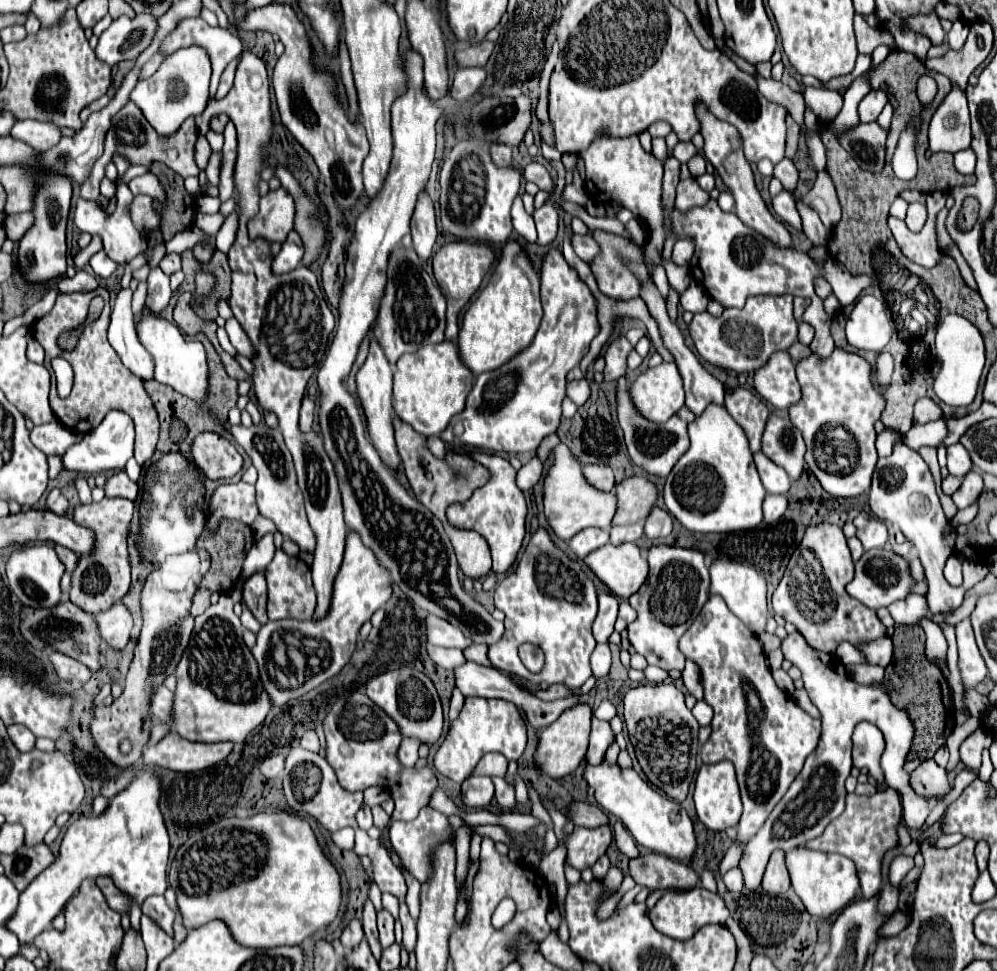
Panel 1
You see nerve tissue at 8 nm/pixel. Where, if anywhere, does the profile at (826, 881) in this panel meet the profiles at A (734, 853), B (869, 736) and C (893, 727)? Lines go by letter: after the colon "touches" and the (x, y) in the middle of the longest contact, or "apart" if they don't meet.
A: apart
B: apart
C: touches (795, 848)

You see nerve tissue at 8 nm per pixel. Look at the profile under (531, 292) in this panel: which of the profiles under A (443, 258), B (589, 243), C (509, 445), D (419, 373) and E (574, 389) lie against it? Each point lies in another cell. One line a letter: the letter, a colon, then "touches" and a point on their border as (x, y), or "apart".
A: touches (472, 299)
B: apart
C: touches (530, 341)
D: touches (461, 360)
E: apart

